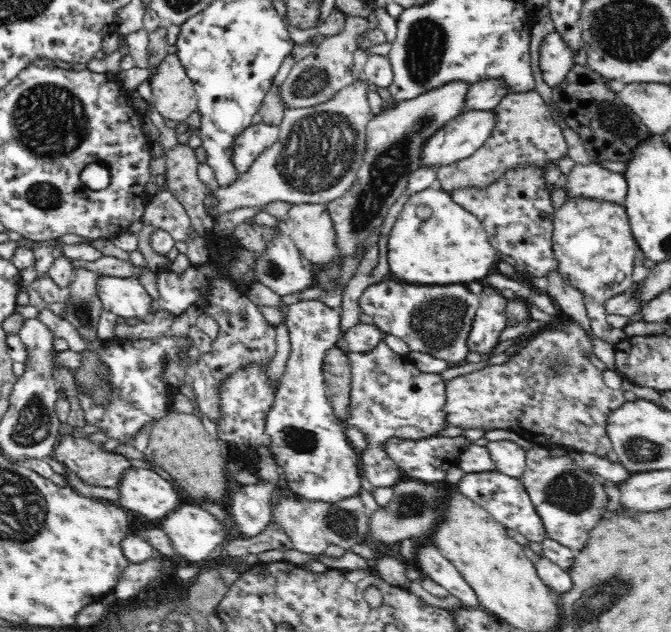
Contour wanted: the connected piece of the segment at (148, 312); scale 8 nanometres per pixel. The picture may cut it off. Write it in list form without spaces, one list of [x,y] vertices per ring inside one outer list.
[[[102,275],[95,291],[107,310],[123,318],[135,317],[148,324],[152,317],[152,298],[137,278],[116,278]]]

